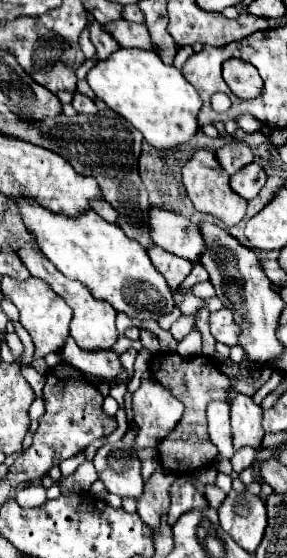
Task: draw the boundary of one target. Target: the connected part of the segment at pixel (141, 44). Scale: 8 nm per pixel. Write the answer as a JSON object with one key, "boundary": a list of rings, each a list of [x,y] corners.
{"boundary":[[[110,21],[104,25],[104,31],[116,39],[120,47],[134,47],[134,49],[148,49],[152,51],[152,43],[148,41],[148,29],[144,25],[128,23],[128,21]]]}

